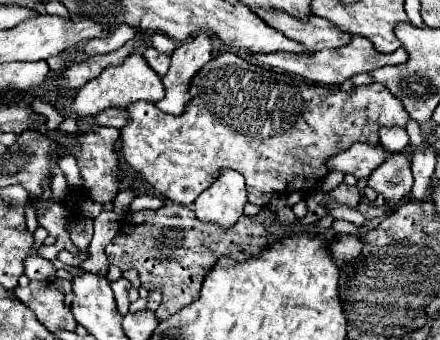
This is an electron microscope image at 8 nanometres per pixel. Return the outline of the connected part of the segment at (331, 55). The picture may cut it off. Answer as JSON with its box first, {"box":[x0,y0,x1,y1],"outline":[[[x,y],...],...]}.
{"box":[253,35,407,87],"outline":[[[353,35],[351,43],[339,49],[323,49],[313,55],[289,55],[289,53],[275,53],[275,55],[253,55],[259,67],[275,67],[293,75],[299,75],[315,85],[329,85],[329,87],[339,87],[343,81],[351,79],[353,75],[359,73],[369,73],[385,65],[401,65],[407,63],[407,51],[397,49],[395,53],[379,53],[369,39]]]}

